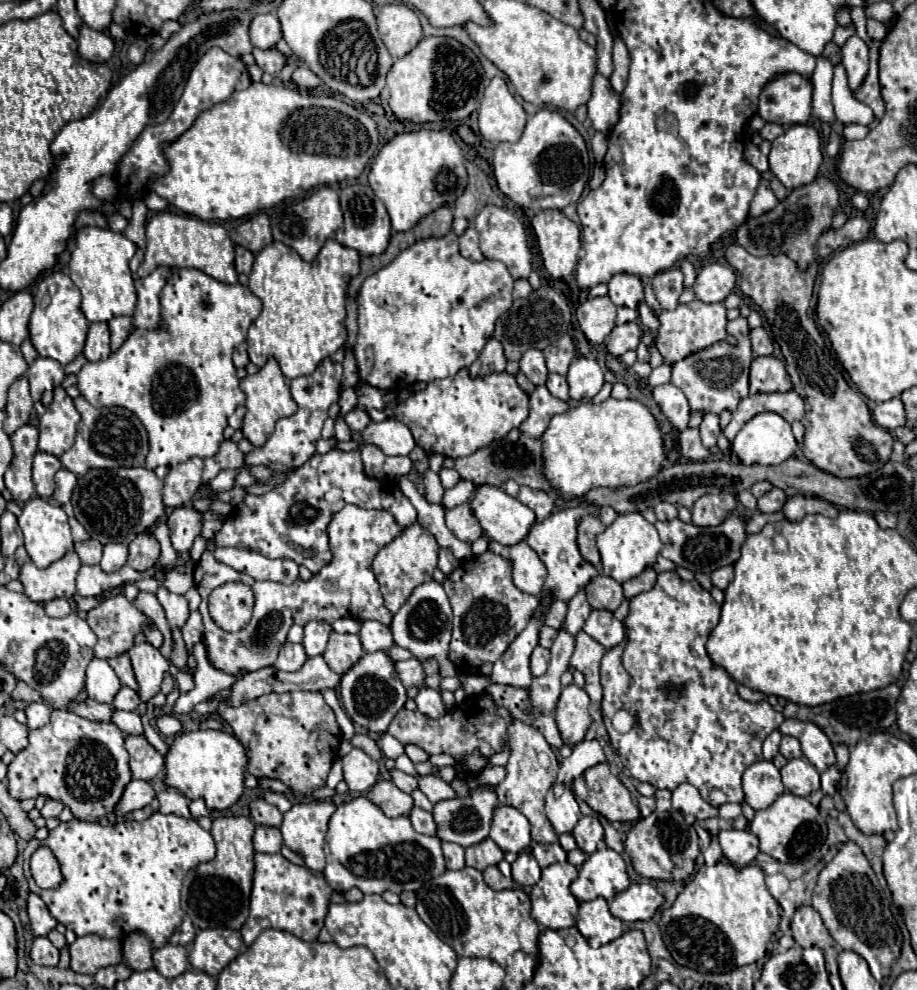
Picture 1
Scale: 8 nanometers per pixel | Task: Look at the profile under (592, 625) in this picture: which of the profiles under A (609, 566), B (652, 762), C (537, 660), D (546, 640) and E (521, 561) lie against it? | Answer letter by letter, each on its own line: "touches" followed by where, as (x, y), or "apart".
A: apart
B: touches (624, 639)
C: apart
D: apart
E: apart

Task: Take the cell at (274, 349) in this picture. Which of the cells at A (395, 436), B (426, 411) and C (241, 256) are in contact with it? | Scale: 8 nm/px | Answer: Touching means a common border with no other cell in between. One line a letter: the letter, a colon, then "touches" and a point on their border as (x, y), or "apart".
A: apart
B: apart
C: touches (252, 264)

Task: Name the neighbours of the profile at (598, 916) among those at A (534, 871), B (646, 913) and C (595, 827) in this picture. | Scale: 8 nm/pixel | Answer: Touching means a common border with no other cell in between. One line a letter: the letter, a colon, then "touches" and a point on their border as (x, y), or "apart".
A: apart
B: touches (615, 915)
C: apart

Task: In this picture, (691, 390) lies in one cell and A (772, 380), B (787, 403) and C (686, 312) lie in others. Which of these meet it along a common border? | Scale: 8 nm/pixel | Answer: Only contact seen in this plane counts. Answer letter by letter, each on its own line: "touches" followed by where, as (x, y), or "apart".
A: touches (748, 375)
B: touches (739, 401)
C: touches (703, 347)

